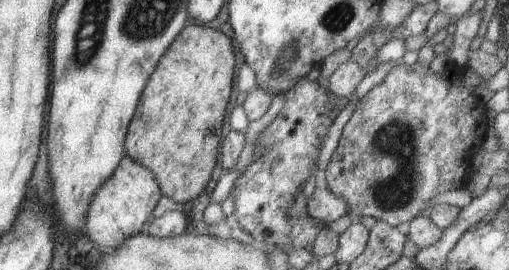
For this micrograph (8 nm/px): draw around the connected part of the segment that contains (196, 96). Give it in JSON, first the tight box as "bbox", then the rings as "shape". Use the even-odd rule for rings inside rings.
{"bbox":[124,24,235,205],"shape":[[[190,24],[184,26],[179,36],[172,40],[142,90],[140,102],[136,104],[127,127],[124,153],[144,166],[154,176],[160,193],[175,203],[184,205],[192,201],[202,194],[211,179],[217,163],[224,110],[232,92],[235,64],[232,42],[222,32],[210,30],[204,24]]]}

